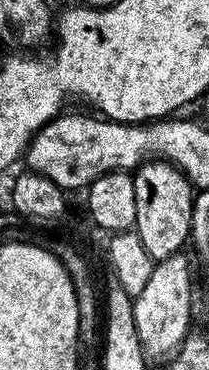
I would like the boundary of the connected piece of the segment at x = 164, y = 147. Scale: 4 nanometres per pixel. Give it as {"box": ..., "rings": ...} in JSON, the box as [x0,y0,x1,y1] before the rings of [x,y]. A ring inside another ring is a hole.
{"box":[23,112,189,190],"rings":[[[62,112],[54,121],[49,121],[33,137],[33,142],[23,154],[23,161],[32,172],[41,173],[60,189],[84,190],[92,181],[108,173],[132,171],[138,165],[150,160],[170,161],[186,177],[189,173],[189,119],[154,119],[148,123],[126,123],[110,121],[104,116],[88,117],[85,113]]]}

